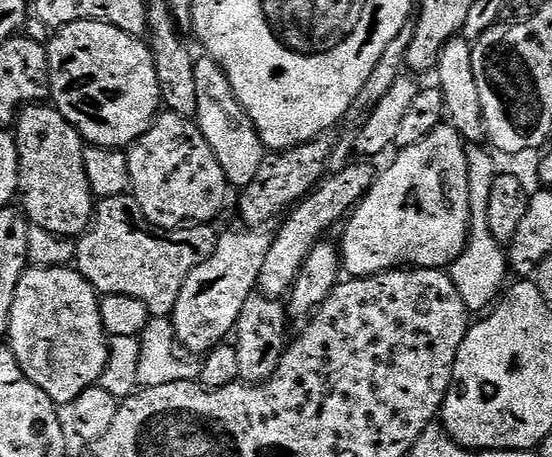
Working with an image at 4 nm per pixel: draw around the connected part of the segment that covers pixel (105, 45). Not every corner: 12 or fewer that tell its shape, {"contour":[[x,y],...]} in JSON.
{"contour":[[102,21],[49,42],[49,96],[125,149],[162,108],[153,50]]}

